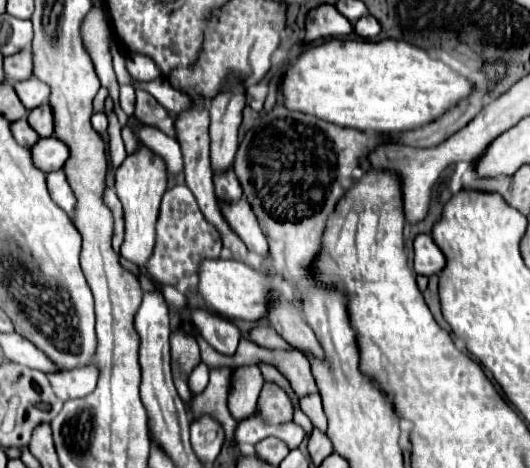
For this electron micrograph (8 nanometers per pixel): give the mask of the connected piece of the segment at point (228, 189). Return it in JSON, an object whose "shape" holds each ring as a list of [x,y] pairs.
{"shape":[[[225,171],[225,175],[213,175],[213,185],[215,185],[215,195],[223,201],[237,201],[241,199],[241,185],[237,183],[237,175],[231,171]]]}

